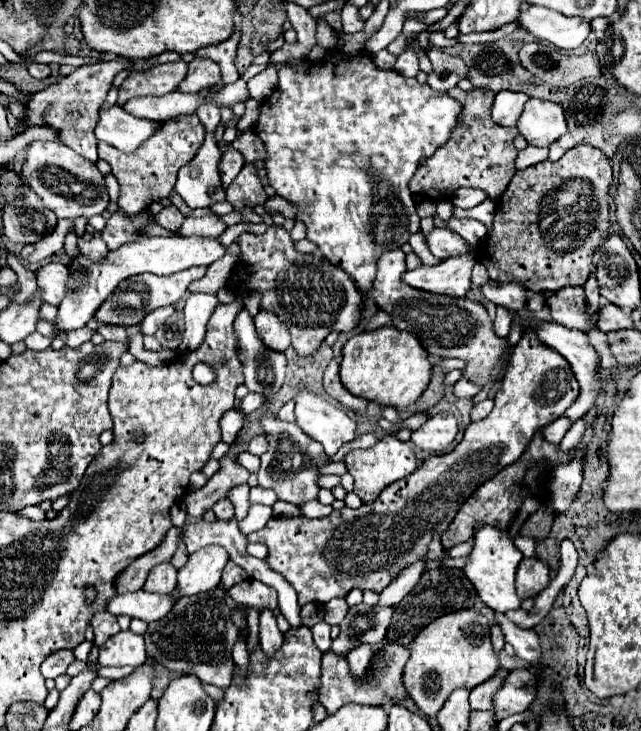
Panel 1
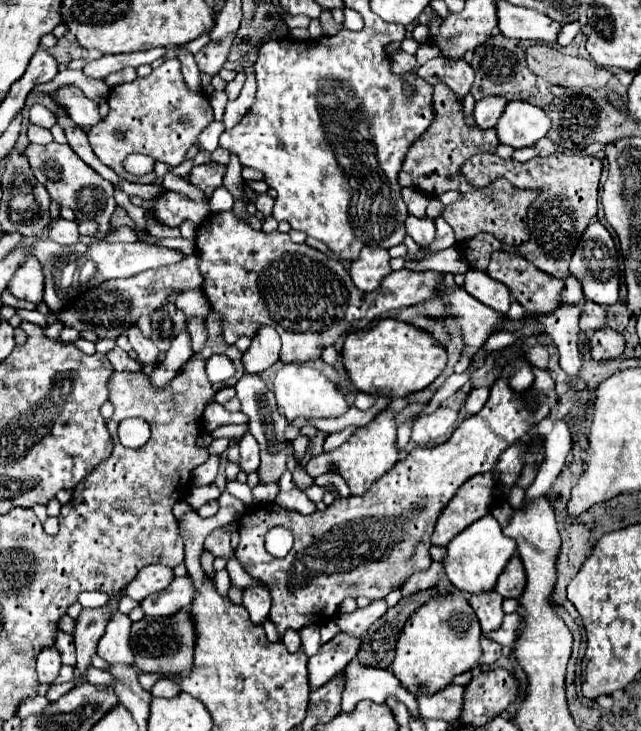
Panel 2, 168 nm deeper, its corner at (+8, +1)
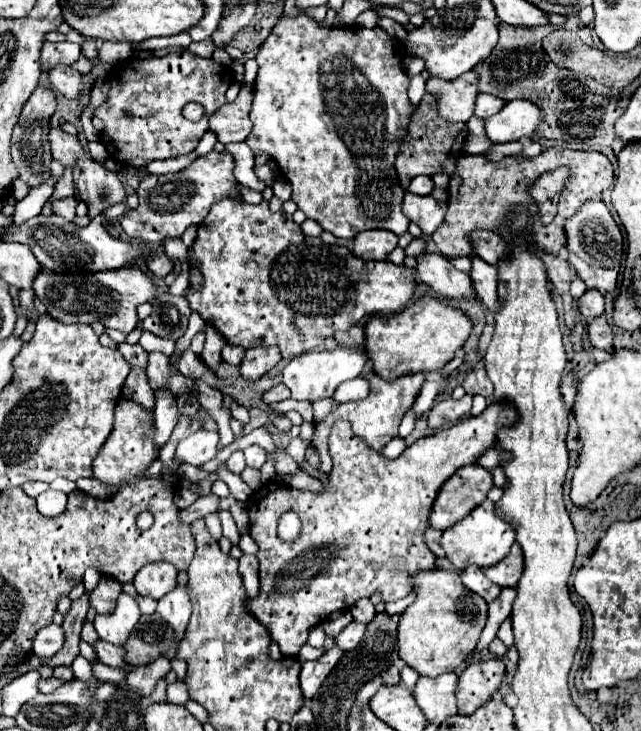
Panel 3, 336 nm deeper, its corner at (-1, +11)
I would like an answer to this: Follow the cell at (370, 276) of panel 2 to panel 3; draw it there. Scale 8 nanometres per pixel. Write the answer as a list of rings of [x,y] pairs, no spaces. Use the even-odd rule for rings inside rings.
[[[383,229],[363,231],[355,237],[353,253],[363,261],[385,261],[387,255],[397,247],[397,235]]]

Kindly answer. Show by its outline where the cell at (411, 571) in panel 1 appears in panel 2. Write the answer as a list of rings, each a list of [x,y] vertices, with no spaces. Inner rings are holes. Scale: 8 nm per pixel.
[[[372,601],[372,605],[368,605],[366,609],[356,609],[350,615],[342,615],[342,613],[336,615],[336,623],[350,637],[362,637],[370,629],[370,625],[384,613],[386,613],[386,601],[382,603]]]

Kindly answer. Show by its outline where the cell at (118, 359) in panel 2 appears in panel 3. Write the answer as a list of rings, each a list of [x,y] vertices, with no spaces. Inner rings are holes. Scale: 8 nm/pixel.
[[[131,367],[125,385],[123,385],[123,393],[127,399],[135,399],[137,403],[141,403],[145,409],[153,409],[153,389],[151,385],[147,385],[147,373],[141,367]]]

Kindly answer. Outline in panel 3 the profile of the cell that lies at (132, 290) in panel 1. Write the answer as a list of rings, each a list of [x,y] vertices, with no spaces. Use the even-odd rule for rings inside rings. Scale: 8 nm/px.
[[[121,267],[103,273],[39,273],[33,283],[35,295],[45,303],[47,313],[63,323],[93,323],[101,321],[105,327],[131,333],[137,327],[137,305],[155,299],[157,285],[153,277],[139,267]]]

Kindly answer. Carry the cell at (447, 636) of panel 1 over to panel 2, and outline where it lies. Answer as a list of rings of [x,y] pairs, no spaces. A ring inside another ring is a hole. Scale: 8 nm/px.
[[[460,593],[432,597],[404,623],[396,643],[392,673],[410,693],[432,695],[450,685],[456,675],[478,669],[478,659],[482,655],[480,637],[482,631],[478,617],[474,615],[466,597],[462,597]]]

